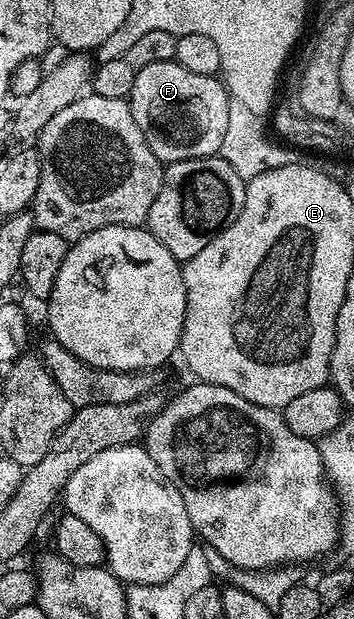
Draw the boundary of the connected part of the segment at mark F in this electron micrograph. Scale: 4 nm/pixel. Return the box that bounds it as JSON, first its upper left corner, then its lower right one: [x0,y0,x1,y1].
[127,59,230,165]

